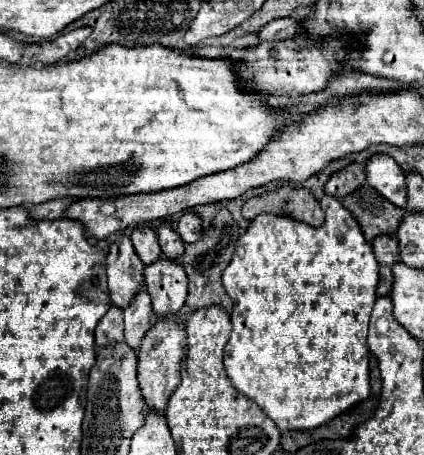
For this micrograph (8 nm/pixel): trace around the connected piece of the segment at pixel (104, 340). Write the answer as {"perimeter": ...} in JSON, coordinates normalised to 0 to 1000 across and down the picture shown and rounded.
{"perimeter":[[[264,668],[259,681],[250,686],[250,695],[226,716],[226,760],[245,765],[264,752],[288,752],[288,747],[292,747],[288,681]]]}

